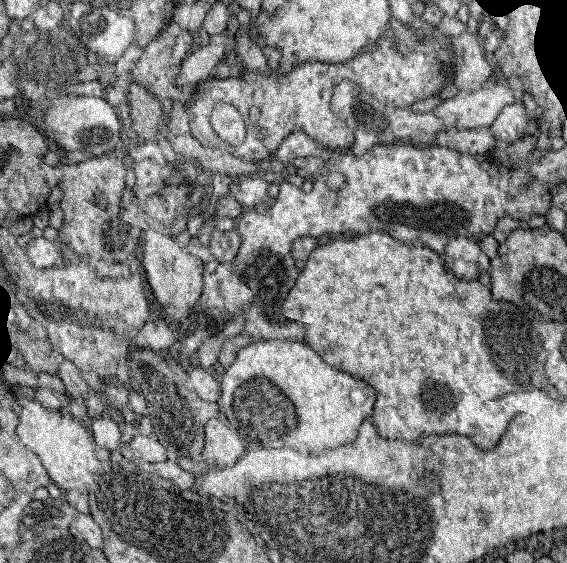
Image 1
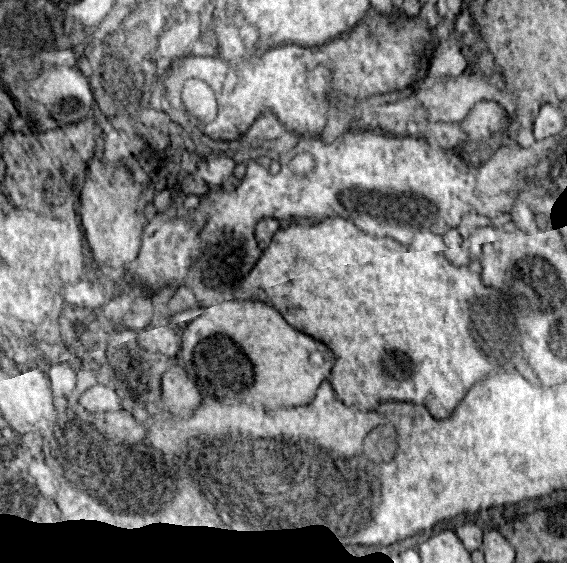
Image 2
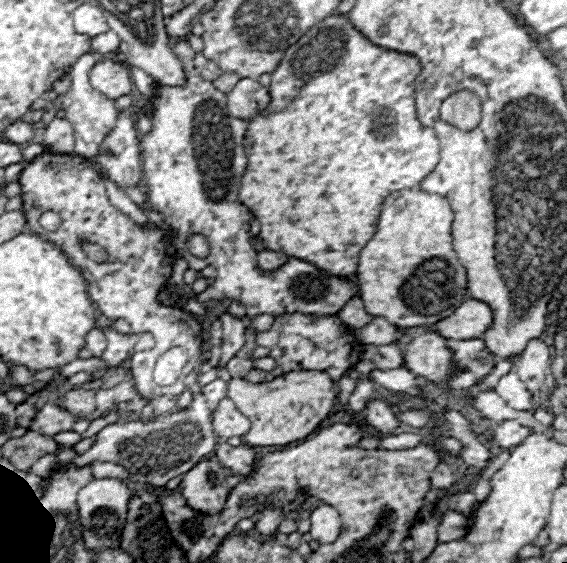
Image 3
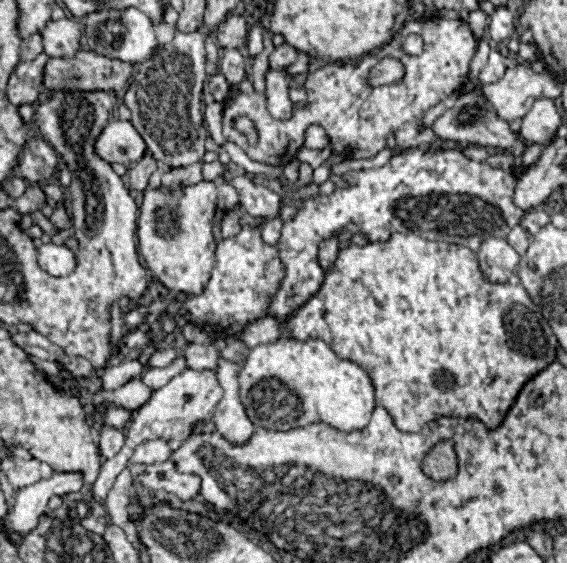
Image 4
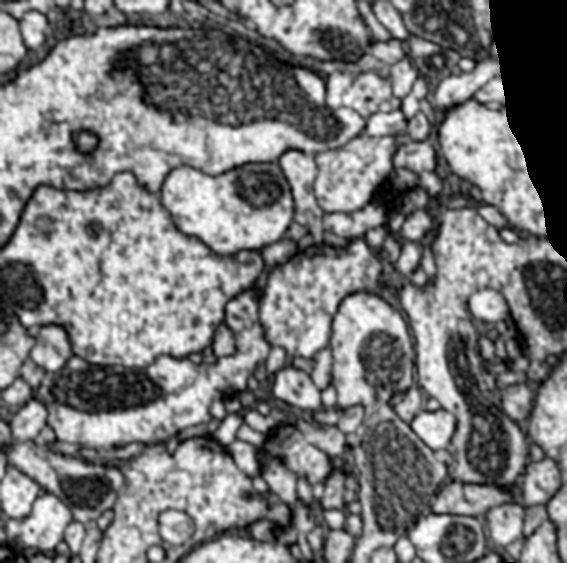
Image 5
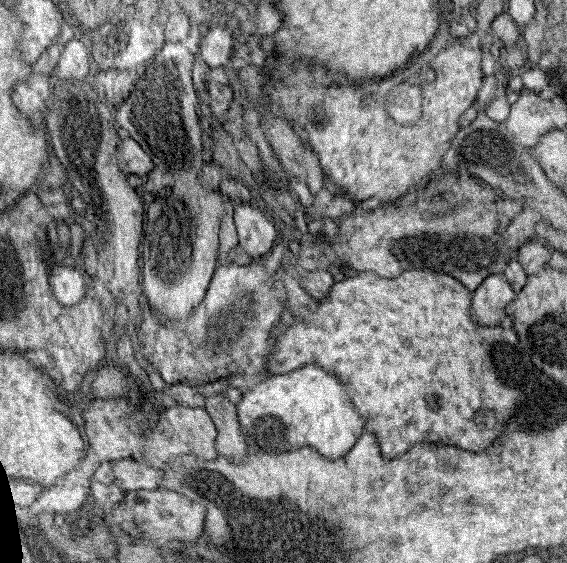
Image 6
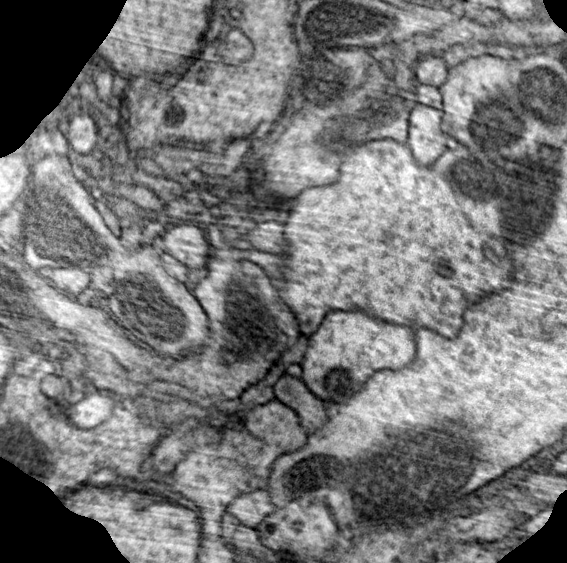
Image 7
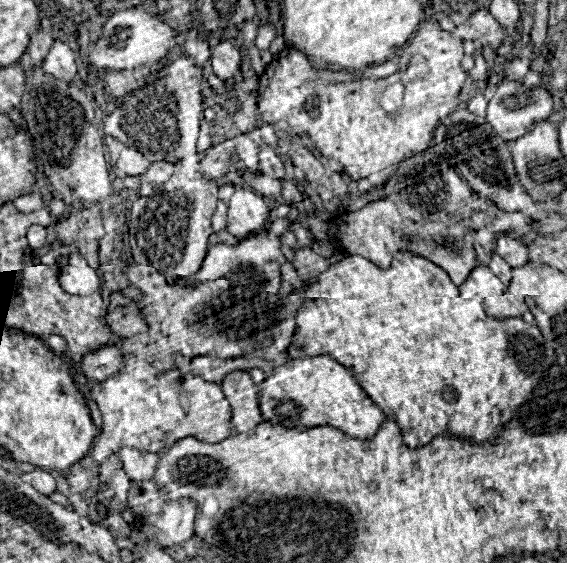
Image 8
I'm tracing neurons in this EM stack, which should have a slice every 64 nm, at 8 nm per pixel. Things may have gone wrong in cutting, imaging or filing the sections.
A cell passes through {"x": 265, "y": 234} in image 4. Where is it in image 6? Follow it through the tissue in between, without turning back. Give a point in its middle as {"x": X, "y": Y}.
{"x": 273, "y": 263}

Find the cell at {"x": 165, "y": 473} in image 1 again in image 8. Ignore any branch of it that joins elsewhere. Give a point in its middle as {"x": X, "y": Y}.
{"x": 168, "y": 523}

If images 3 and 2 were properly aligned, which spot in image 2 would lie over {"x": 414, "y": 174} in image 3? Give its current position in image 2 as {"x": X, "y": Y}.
{"x": 340, "y": 378}

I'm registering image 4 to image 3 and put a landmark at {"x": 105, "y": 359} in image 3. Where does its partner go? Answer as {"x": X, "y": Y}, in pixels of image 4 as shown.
{"x": 268, "y": 64}

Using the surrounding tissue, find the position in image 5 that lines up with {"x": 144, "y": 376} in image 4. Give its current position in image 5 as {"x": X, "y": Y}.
{"x": 390, "y": 197}

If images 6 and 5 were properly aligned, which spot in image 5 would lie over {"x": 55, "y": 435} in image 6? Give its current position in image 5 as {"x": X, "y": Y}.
{"x": 472, "y": 160}

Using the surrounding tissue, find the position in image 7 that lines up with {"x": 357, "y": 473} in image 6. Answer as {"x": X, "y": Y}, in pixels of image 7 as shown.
{"x": 441, "y": 362}

